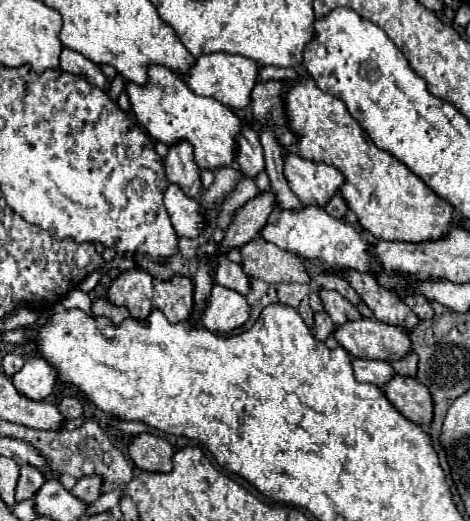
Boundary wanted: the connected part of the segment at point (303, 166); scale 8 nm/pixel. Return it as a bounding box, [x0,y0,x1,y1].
[284,153,346,205]

